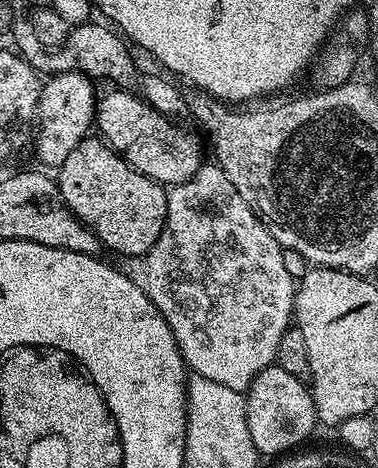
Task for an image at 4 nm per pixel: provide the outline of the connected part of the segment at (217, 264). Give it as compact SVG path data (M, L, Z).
M218 164L200 166L198 172L189 180L167 190L167 223L163 226L161 236L157 236L153 248L145 255L144 262L147 263L143 266L141 285L147 291L149 300L159 309L161 316L169 324L169 328L179 345L179 351L183 354L183 361L187 363L188 371L192 375L205 380L217 380L217 384L225 384L225 388L246 392L251 387L251 382L257 376L257 372L261 372L266 366L275 362L277 344L281 344L281 336L288 326L292 325L295 313L297 282L296 279L289 276L289 272L285 269L283 252L284 249L279 245L278 240L271 235L265 223L252 212L249 204L245 204L245 200L241 200L241 192L237 192L237 188L233 188L229 176L225 176L225 172Z

